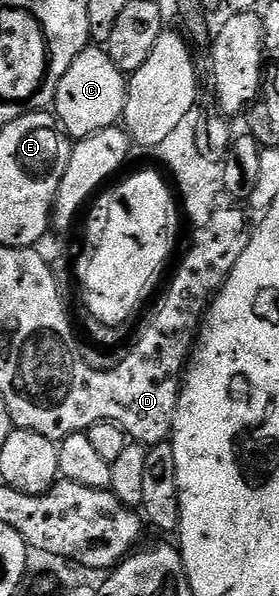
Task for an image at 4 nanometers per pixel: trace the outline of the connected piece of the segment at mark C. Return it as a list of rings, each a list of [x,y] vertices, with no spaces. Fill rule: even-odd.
[[[87,47],[76,55],[72,67],[68,67],[68,75],[60,79],[52,106],[57,124],[71,139],[91,137],[94,133],[115,128],[121,122],[126,106],[127,88],[127,74],[116,67],[109,52],[102,47]]]

